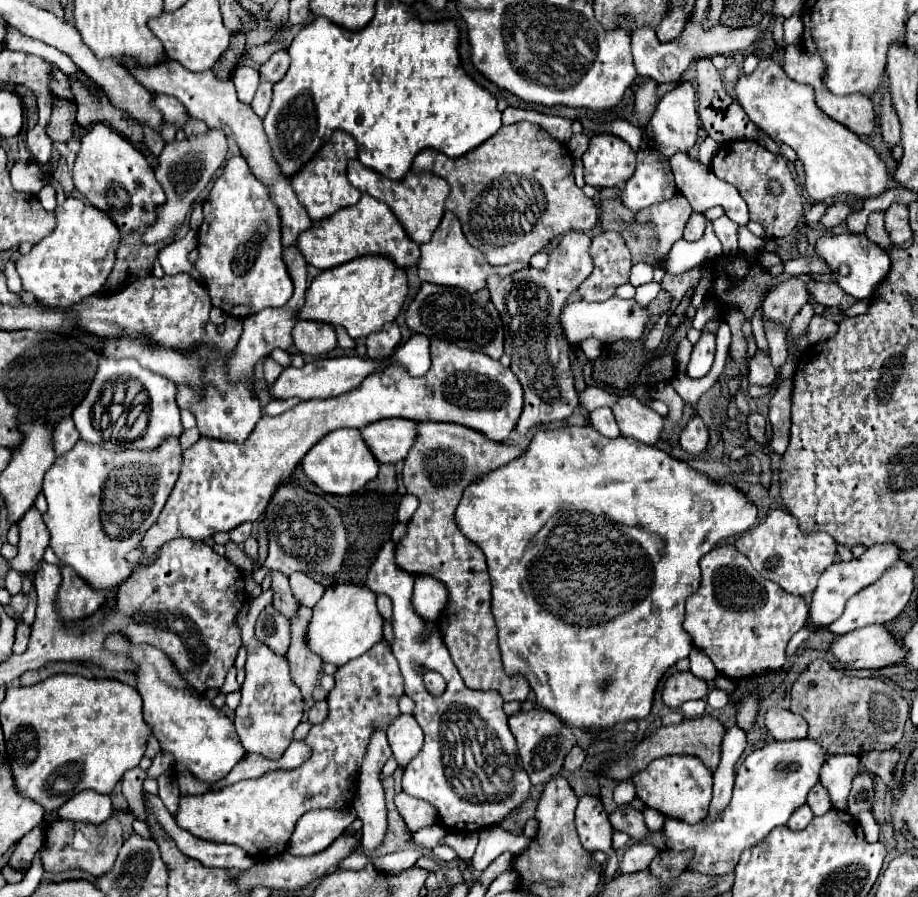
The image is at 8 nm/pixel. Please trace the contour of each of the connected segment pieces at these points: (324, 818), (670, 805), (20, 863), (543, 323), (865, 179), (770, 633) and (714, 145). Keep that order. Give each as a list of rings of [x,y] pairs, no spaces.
[[[310,810],[306,812],[290,838],[288,852],[294,856],[310,856],[326,850],[352,822],[356,810]]]
[[[672,754],[656,758],[644,770],[640,770],[632,780],[636,784],[638,798],[646,806],[662,812],[668,818],[680,818],[684,822],[696,824],[708,814],[708,806],[712,800],[712,772],[696,756]]]
[[[34,828],[30,830],[14,848],[10,860],[8,860],[8,866],[18,870],[18,872],[28,872],[30,866],[32,866],[32,858],[36,854],[36,850],[44,844],[44,832],[42,828]]]
[[[568,232],[550,252],[550,262],[544,270],[532,266],[510,274],[506,278],[488,278],[488,292],[500,316],[510,316],[506,328],[504,352],[512,358],[512,372],[524,388],[524,410],[518,420],[518,434],[526,434],[532,426],[566,420],[578,406],[578,392],[574,388],[574,374],[570,370],[570,344],[560,326],[560,310],[564,308],[572,290],[576,290],[592,272],[592,258],[588,254],[590,236]]]
[[[762,58],[752,74],[742,74],[734,84],[734,94],[748,118],[760,130],[798,154],[798,160],[806,168],[806,192],[812,200],[822,202],[828,196],[846,192],[852,194],[856,202],[862,202],[886,190],[890,174],[874,148],[840,122],[828,118],[816,106],[812,86],[788,78],[776,60]]]
[[[732,544],[712,548],[700,560],[700,568],[702,582],[686,600],[684,620],[684,628],[692,636],[694,646],[706,652],[716,670],[730,680],[782,670],[786,644],[808,620],[808,604],[804,598],[788,594],[774,582],[756,574],[748,558]]]
[[[706,138],[706,140],[700,144],[700,162],[702,162],[702,164],[710,164],[716,152],[718,152],[718,142],[712,140],[712,138]]]

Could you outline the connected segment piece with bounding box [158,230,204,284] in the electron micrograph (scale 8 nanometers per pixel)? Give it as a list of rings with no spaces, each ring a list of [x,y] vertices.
[[[190,230],[184,238],[176,238],[176,242],[168,244],[160,254],[158,254],[158,262],[162,264],[164,272],[168,276],[176,276],[180,272],[190,274],[194,280],[198,280],[200,284],[204,284],[204,280],[196,274],[196,268],[192,262],[188,262],[188,254],[196,248],[196,232]]]

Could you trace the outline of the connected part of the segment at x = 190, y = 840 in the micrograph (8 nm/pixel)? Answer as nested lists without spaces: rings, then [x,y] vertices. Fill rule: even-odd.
[[[150,796],[146,798],[150,802],[150,808],[154,814],[158,814],[158,822],[164,826],[164,830],[170,834],[170,838],[178,844],[178,848],[190,856],[200,860],[204,866],[210,868],[236,868],[236,870],[248,870],[256,860],[246,854],[240,846],[232,846],[232,844],[216,844],[216,842],[206,842],[200,838],[194,838],[190,832],[182,830],[174,816],[168,814],[168,810],[164,810],[164,804],[160,802],[158,796]]]

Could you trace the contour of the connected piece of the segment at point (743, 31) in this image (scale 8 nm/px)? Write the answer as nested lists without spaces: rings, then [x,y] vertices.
[[[771,13],[765,14],[761,24],[756,25],[756,28],[726,28],[726,26],[716,26],[714,30],[704,30],[702,24],[694,24],[688,22],[686,28],[680,32],[680,36],[676,36],[676,40],[670,42],[660,42],[654,34],[654,30],[650,26],[638,28],[634,30],[632,36],[632,54],[634,54],[634,66],[638,70],[640,76],[650,76],[656,82],[678,82],[680,74],[688,68],[688,64],[692,60],[698,58],[708,58],[710,54],[724,54],[724,52],[742,52],[748,46],[754,44],[761,33],[766,30],[773,19]]]

